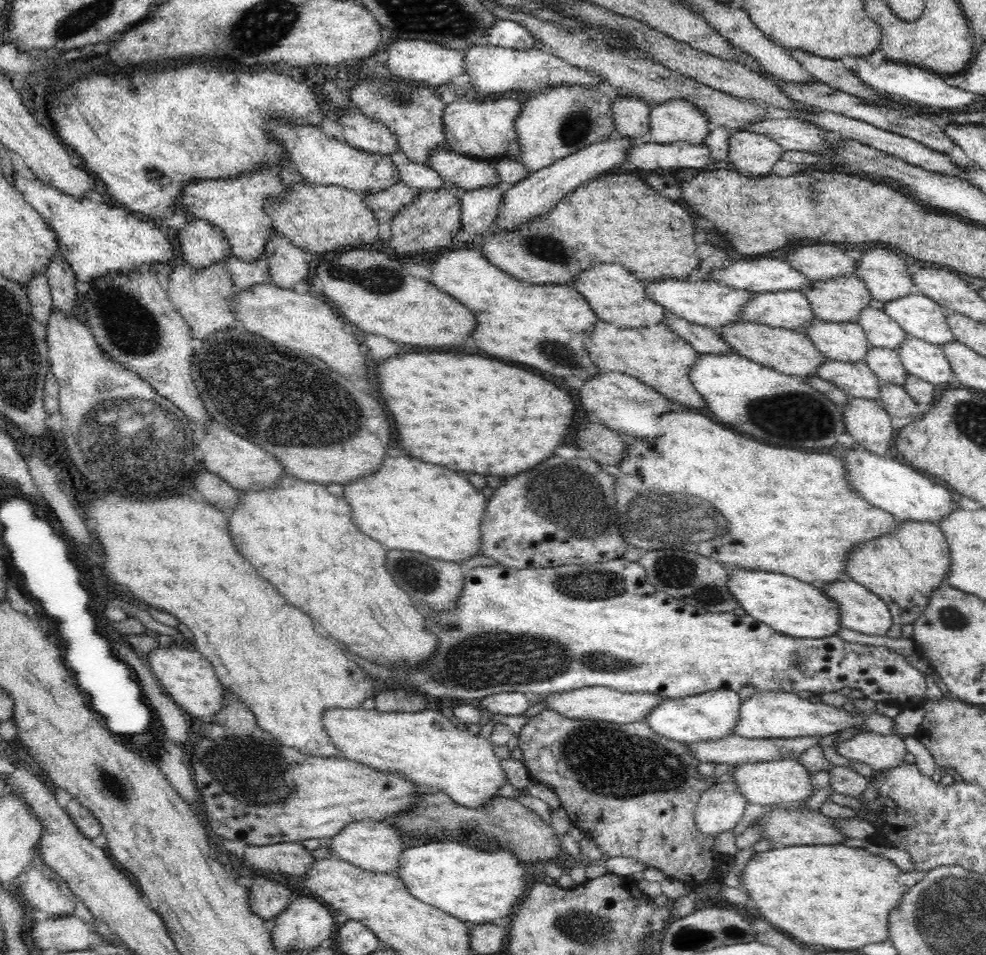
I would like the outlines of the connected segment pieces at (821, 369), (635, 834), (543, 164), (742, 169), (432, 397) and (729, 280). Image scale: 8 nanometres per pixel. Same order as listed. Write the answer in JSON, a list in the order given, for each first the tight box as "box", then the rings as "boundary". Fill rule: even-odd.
[{"box":[817,359,883,400],"boundary":[[[826,359],[817,368],[817,376],[842,388],[850,397],[877,400],[883,383],[864,361],[842,362]]]},{"box":[518,710,728,887],"boundary":[[[544,710],[540,714],[531,716],[520,731],[520,739],[518,747],[523,752],[521,762],[529,772],[530,778],[544,784],[547,788],[552,788],[560,798],[561,808],[566,811],[568,820],[570,820],[573,829],[581,828],[586,837],[591,837],[605,858],[614,858],[614,856],[626,856],[626,858],[634,858],[640,860],[642,864],[646,864],[648,868],[654,866],[661,870],[668,878],[680,880],[688,886],[695,887],[705,882],[713,882],[718,878],[715,874],[715,866],[722,861],[725,861],[728,856],[722,855],[713,849],[714,840],[716,836],[708,836],[702,834],[695,825],[695,809],[701,794],[708,790],[711,786],[716,784],[716,776],[713,779],[704,781],[698,775],[698,759],[689,752],[688,744],[676,742],[656,734],[648,723],[631,722],[627,725],[616,724],[613,722],[599,721],[599,720],[582,720],[574,718],[566,718],[552,710]]]},{"box":[493,85,615,191],"boundary":[[[554,85],[530,94],[530,100],[522,102],[520,114],[515,120],[521,160],[516,161],[514,157],[493,160],[499,176],[498,187],[507,191],[531,172],[546,168],[593,142],[606,140],[615,134],[612,117],[614,100],[610,100],[600,90],[594,94],[582,94],[582,88],[592,88],[592,85]]]},{"box":[727,130,784,176],"boundary":[[[746,130],[731,133],[727,160],[741,175],[768,176],[784,151],[770,137]]]},{"box":[374,352,576,478],"boundary":[[[410,352],[410,354],[398,354],[398,356],[392,356],[392,358],[386,358],[386,360],[378,362],[374,374],[376,374],[376,382],[378,382],[376,390],[382,396],[382,400],[386,404],[386,410],[392,416],[394,430],[398,434],[396,436],[398,448],[402,448],[406,454],[410,454],[416,460],[422,460],[422,462],[428,462],[428,464],[440,464],[440,466],[446,466],[446,468],[450,468],[454,472],[494,474],[494,476],[500,476],[500,478],[508,478],[512,474],[524,472],[524,470],[540,464],[548,456],[552,456],[556,446],[564,444],[564,434],[568,438],[568,432],[572,428],[574,414],[576,414],[572,396],[568,392],[560,390],[558,386],[554,386],[552,382],[544,380],[538,374],[526,372],[522,368],[516,368],[516,366],[510,366],[510,364],[504,364],[504,362],[498,362],[498,360],[482,358],[482,356],[476,356],[476,354],[450,354],[450,352]]]},{"box":[711,257,811,293],"boundary":[[[754,257],[752,260],[733,261],[724,270],[714,270],[711,278],[724,286],[754,293],[799,291],[811,281],[784,260]]]}]

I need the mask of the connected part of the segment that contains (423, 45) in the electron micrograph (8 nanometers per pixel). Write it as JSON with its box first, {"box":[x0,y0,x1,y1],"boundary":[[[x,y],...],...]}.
{"box":[386,39,466,86],"boundary":[[[400,39],[388,46],[386,64],[392,74],[404,78],[407,82],[428,82],[432,86],[450,84],[452,76],[464,73],[466,49],[452,49],[441,44],[422,39]]]}

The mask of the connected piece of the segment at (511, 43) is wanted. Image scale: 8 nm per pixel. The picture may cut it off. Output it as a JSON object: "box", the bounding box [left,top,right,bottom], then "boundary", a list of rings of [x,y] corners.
{"box":[485,19,546,49],"boundary":[[[496,19],[495,25],[485,30],[490,45],[515,49],[546,49],[546,46],[536,40],[524,26],[512,20]]]}

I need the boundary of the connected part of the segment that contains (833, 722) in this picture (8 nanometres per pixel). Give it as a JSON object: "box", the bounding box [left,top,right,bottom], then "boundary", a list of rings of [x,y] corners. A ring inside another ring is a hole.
{"box":[735,692,896,738],"boundary":[[[755,692],[749,700],[742,700],[740,715],[735,726],[735,734],[744,738],[800,738],[802,736],[816,736],[824,738],[835,732],[859,728],[858,733],[864,731],[881,736],[896,736],[893,718],[876,710],[862,712],[856,710],[857,715],[848,713],[845,709],[836,708],[824,704],[812,704],[810,700],[802,700],[797,694],[784,692],[766,692],[759,694]]]}

